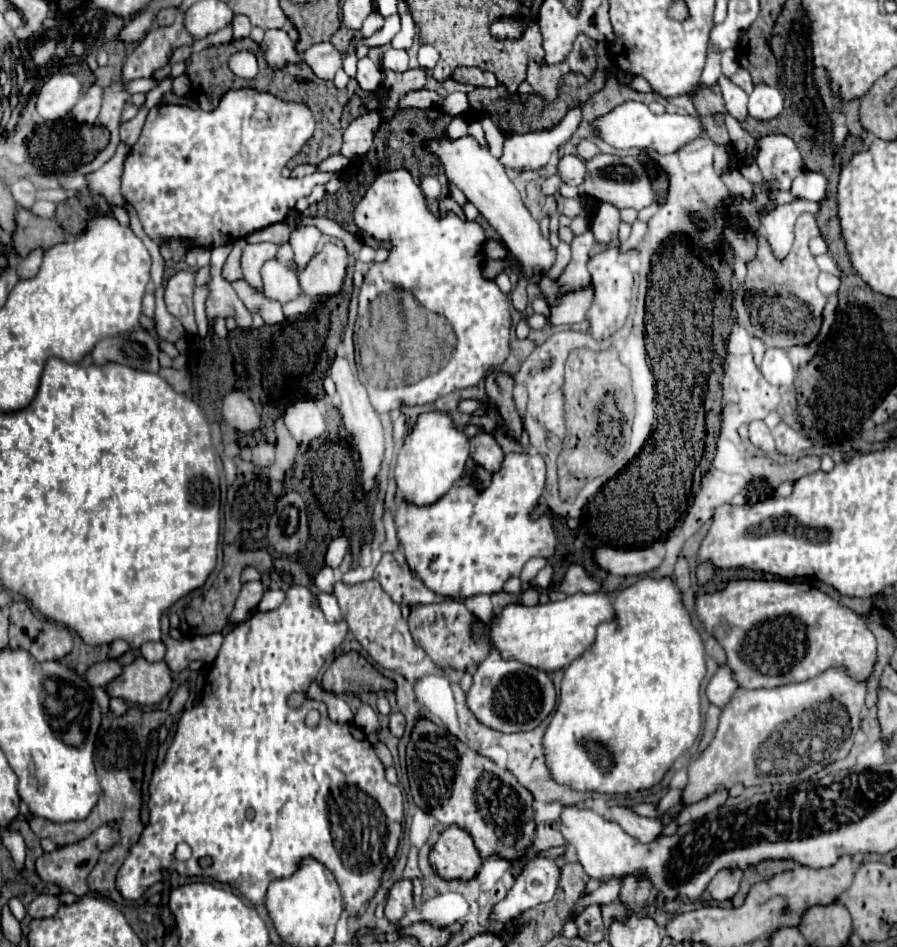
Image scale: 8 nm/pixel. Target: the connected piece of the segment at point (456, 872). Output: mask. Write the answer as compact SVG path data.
M456 824L448 826L430 850L432 868L446 880L474 878L482 862L484 860L480 852L476 852L474 840L472 836L468 836L468 830Z

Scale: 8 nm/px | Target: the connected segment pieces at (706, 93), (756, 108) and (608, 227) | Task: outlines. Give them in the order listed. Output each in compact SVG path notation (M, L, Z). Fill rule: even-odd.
M712 86L712 88L706 88L706 90L696 90L692 94L692 100L698 108L698 112L704 116L704 114L710 114L710 112L726 112L726 106L724 106L724 98L722 98L722 92L720 92L720 86Z
M758 84L754 88L754 92L750 94L748 112L752 118L774 120L782 114L782 110L784 110L784 98L782 98L782 94L776 92L776 88L766 86L766 84Z
M602 202L598 214L592 222L592 232L596 236L596 242L614 244L618 240L618 224L620 222L622 222L620 210L610 202Z

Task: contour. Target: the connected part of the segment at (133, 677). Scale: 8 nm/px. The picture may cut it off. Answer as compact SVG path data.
M142 656L136 658L124 672L112 680L110 694L132 704L158 704L172 688L172 672L168 664L148 662Z

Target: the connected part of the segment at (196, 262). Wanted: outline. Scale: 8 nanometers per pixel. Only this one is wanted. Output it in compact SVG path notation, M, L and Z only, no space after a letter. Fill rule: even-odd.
M194 248L186 254L186 264L194 270L210 264L210 250L204 250L204 248Z

